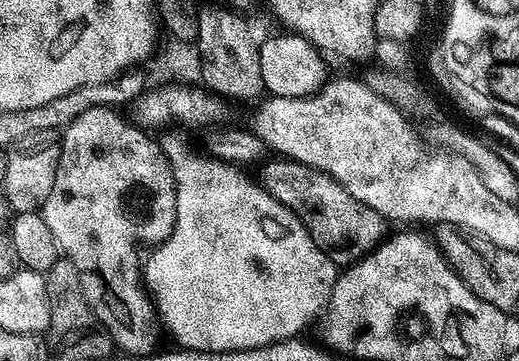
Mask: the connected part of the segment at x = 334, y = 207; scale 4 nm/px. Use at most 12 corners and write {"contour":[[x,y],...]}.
{"contour":[[264,161],[261,187],[337,265],[386,239],[385,217],[326,172]]}

